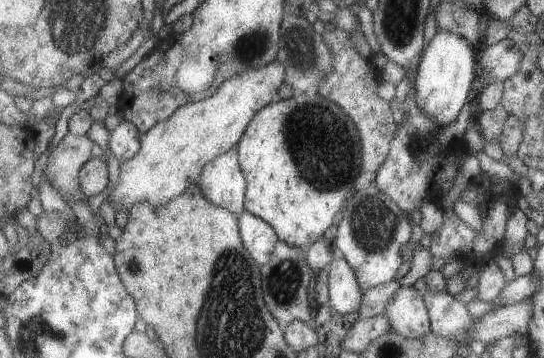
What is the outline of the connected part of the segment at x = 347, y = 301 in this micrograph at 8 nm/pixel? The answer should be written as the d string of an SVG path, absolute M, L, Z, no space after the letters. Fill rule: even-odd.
M338 249L335 254L336 259L328 268L331 296L328 305L342 314L354 313L362 303L362 287L346 257Z

